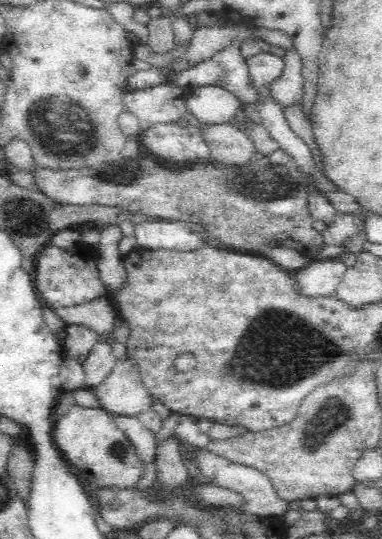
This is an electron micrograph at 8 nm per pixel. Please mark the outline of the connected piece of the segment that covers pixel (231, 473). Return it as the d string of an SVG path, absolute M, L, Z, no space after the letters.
M195 449L191 451L191 461L195 461L195 465L199 467L199 471L209 477L217 487L225 487L225 489L231 489L235 493L239 493L239 497L243 499L243 505L241 505L241 513L245 515L255 515L255 517L281 517L285 515L287 511L287 501L281 501L273 489L273 485L267 481L267 477L263 477L257 469L253 467L247 467L247 465L237 465L233 461L227 461L207 449Z

